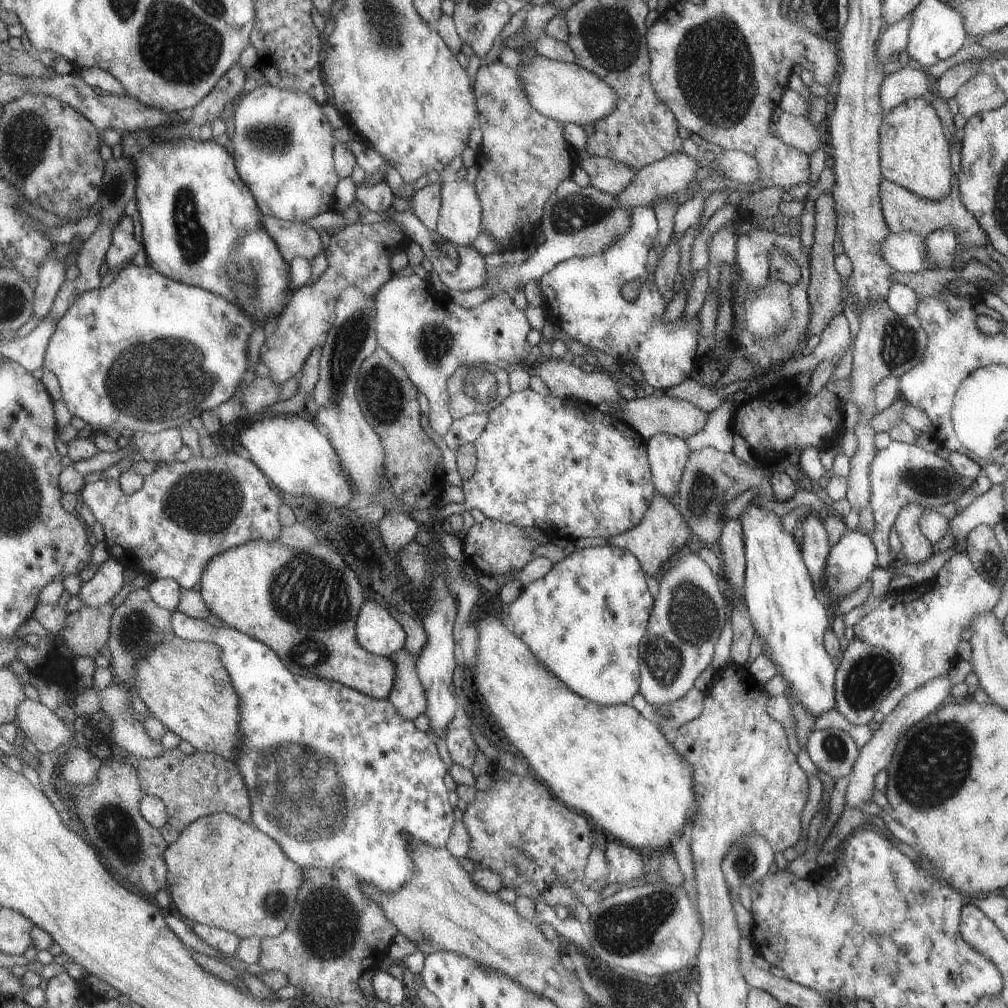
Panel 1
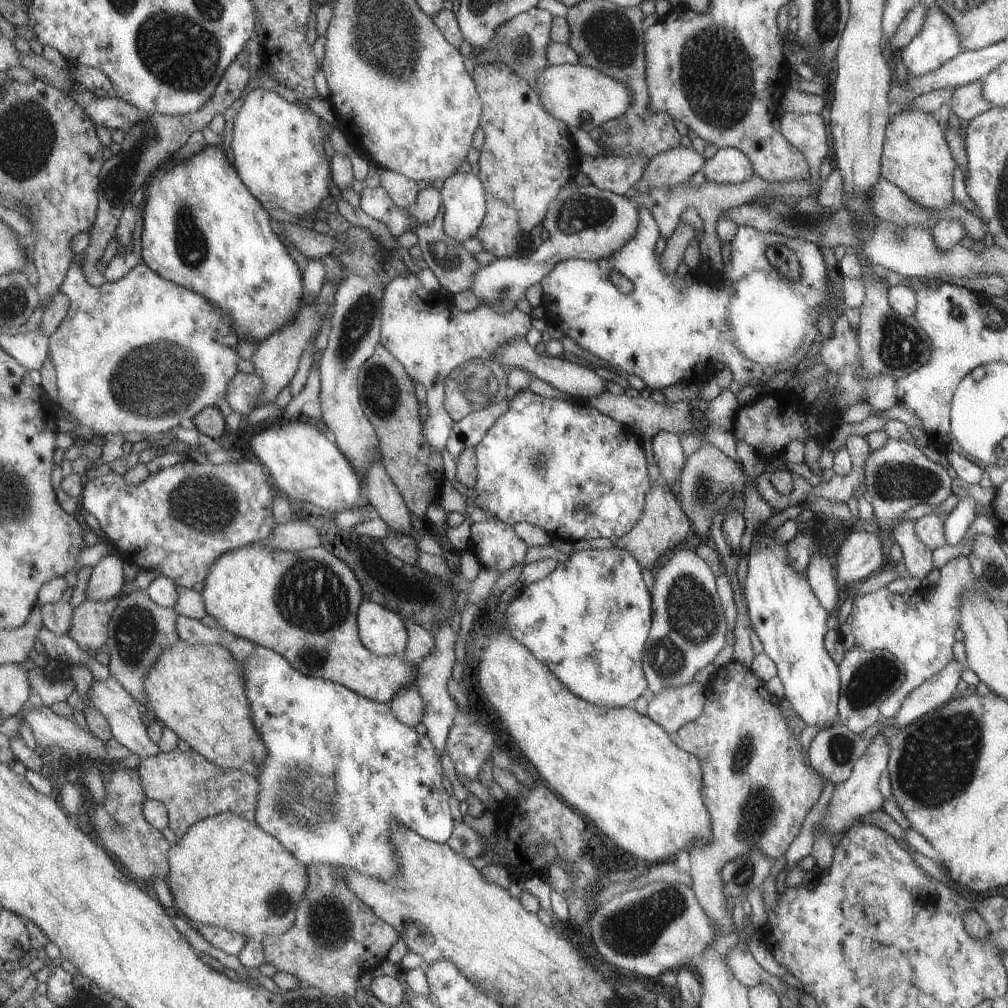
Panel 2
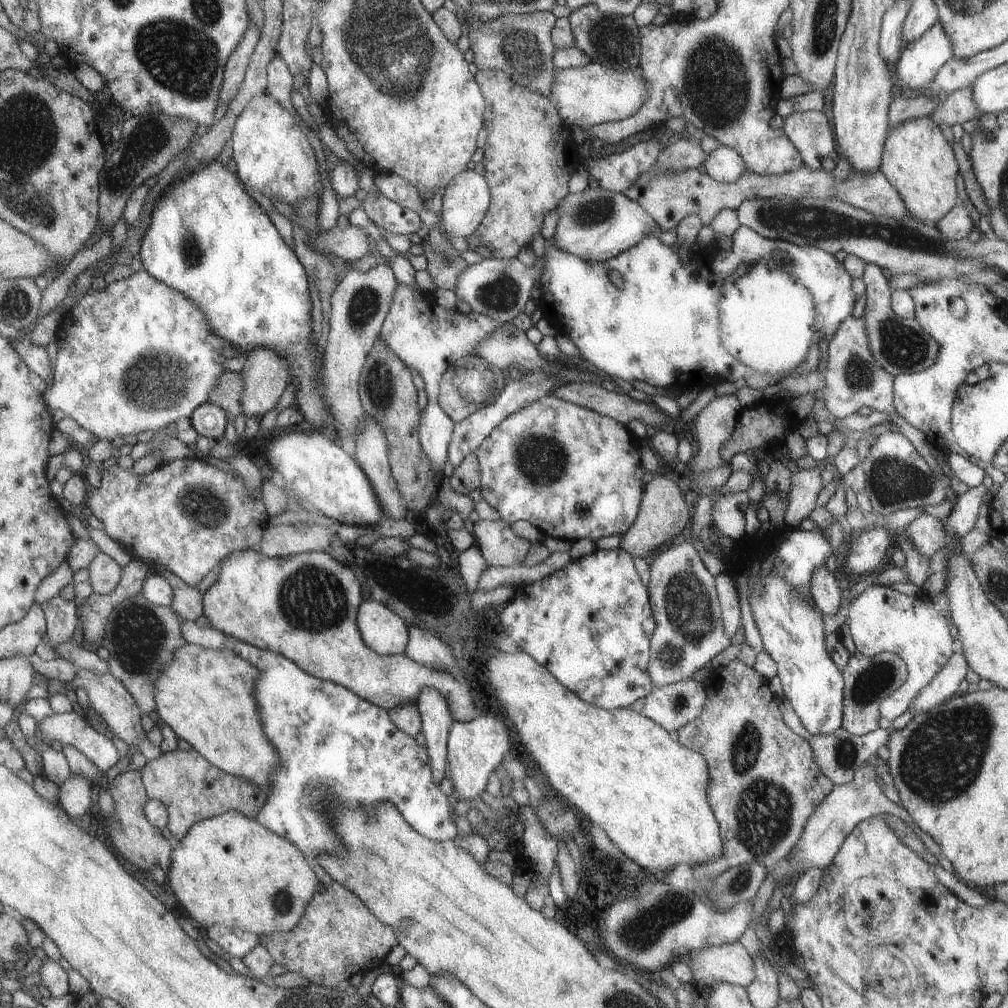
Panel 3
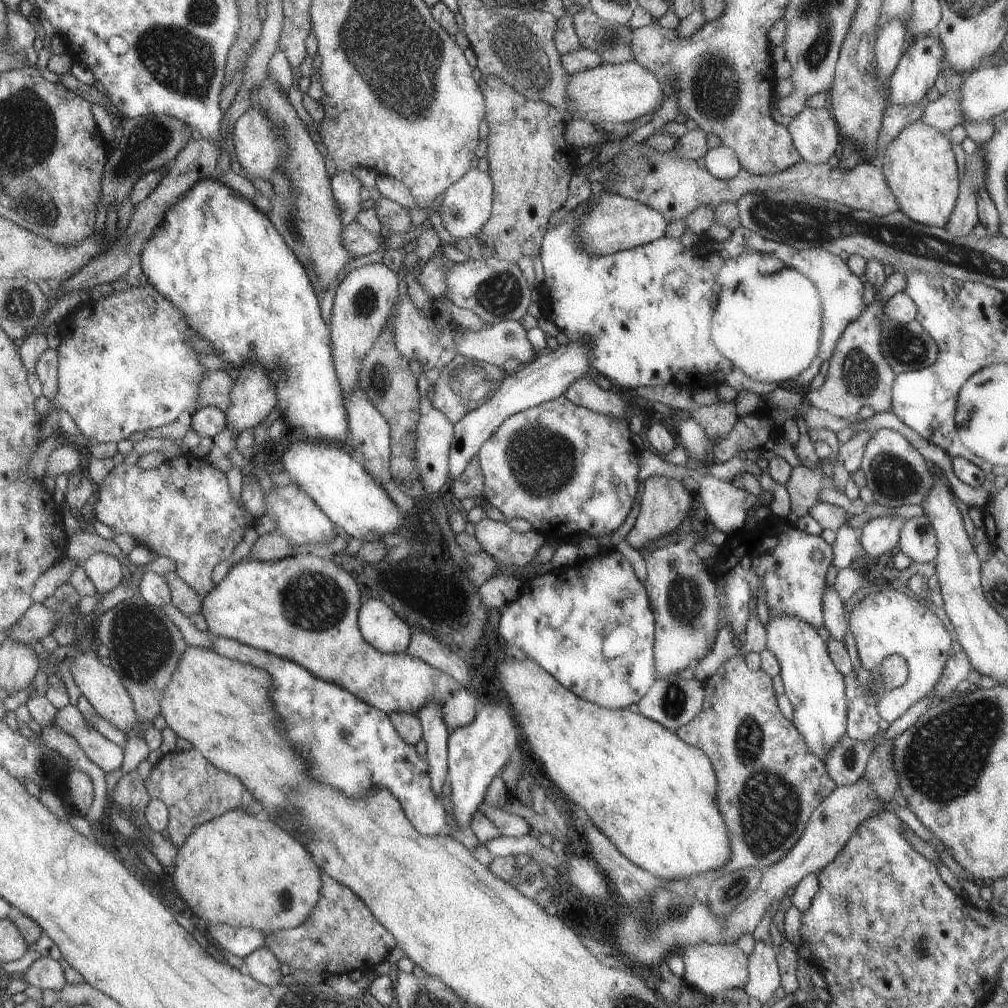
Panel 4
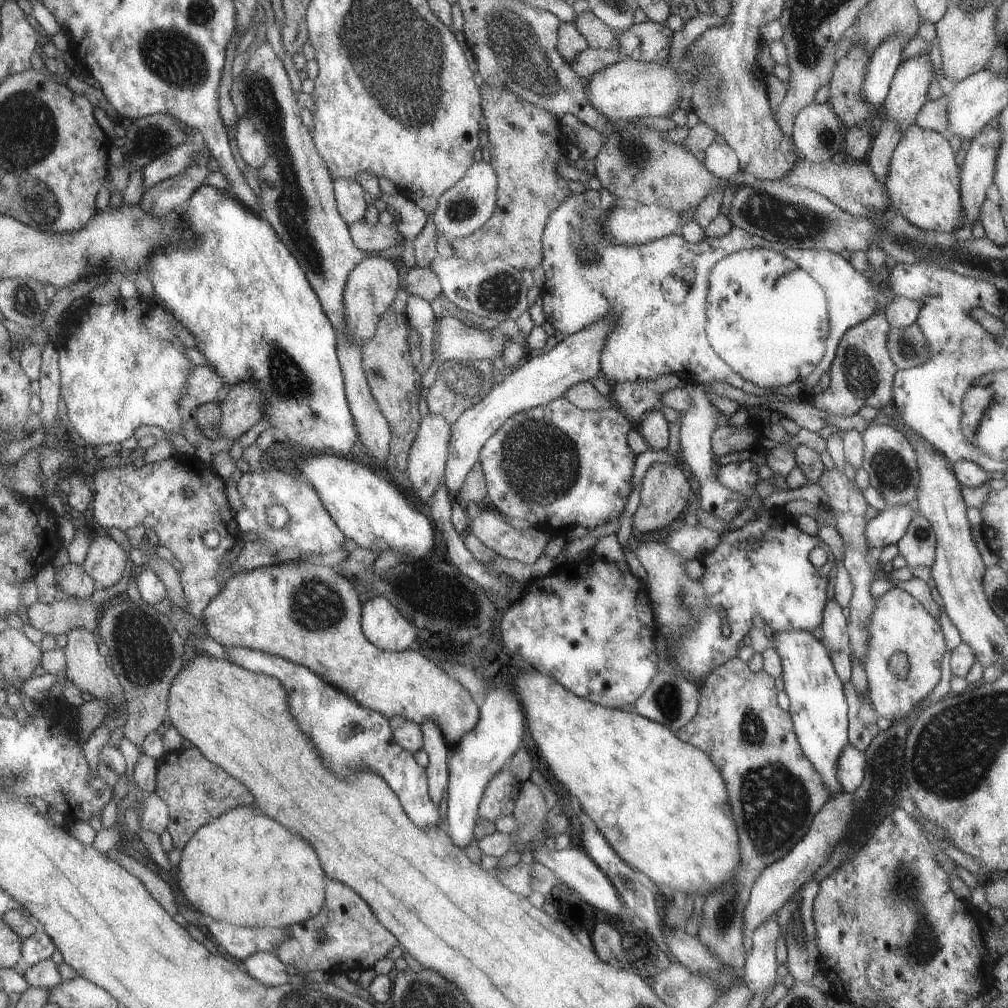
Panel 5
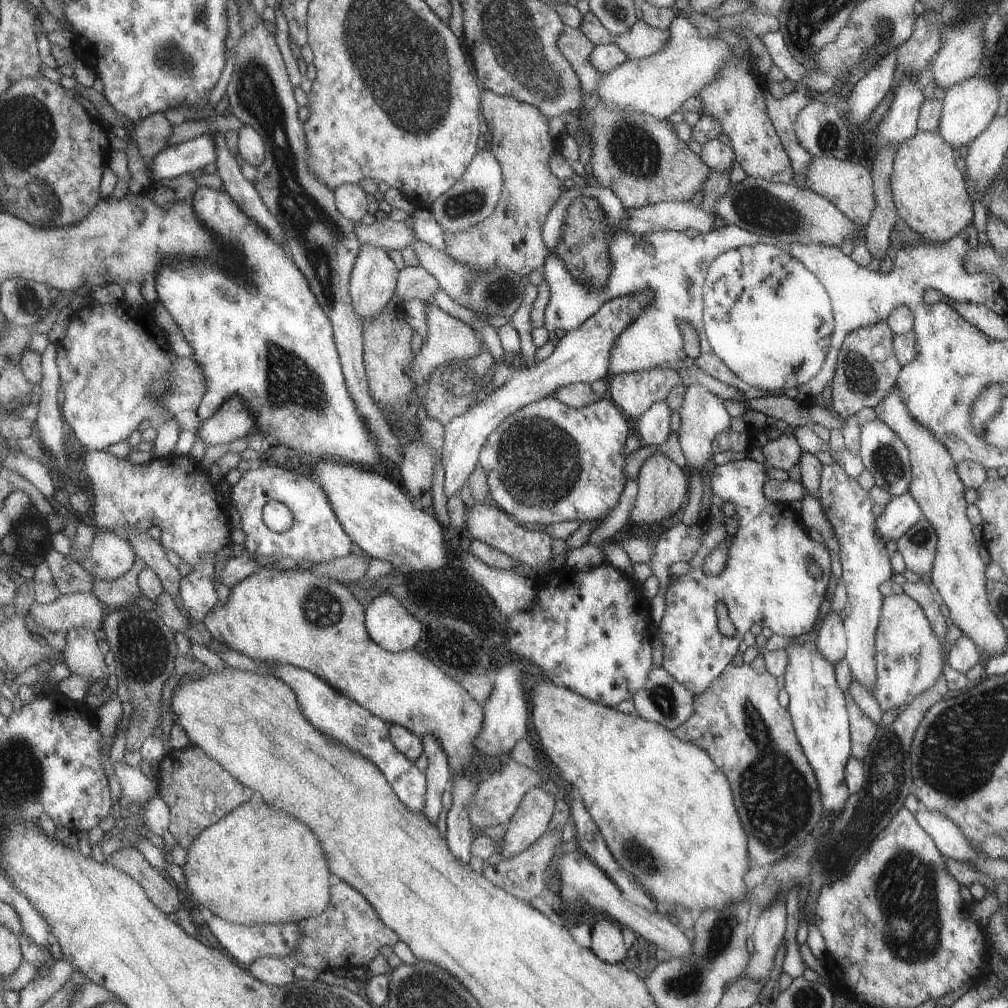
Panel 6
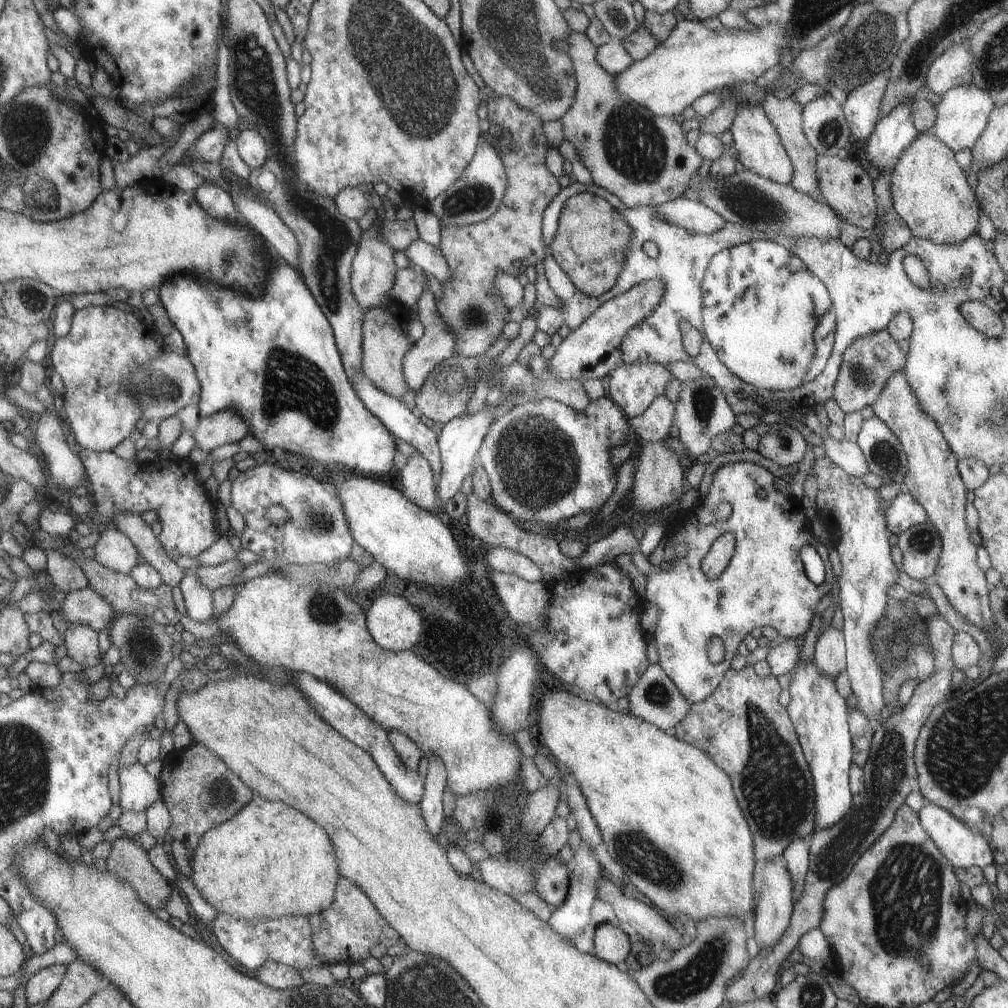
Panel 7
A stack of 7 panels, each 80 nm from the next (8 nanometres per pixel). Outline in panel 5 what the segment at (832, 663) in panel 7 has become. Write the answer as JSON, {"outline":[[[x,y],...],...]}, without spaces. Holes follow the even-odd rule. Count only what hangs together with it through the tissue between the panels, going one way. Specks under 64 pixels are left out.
{"outline":[[[834,599],[825,604],[824,619],[821,621],[821,642],[829,650],[829,654],[831,651],[848,648],[847,621],[841,609]]]}

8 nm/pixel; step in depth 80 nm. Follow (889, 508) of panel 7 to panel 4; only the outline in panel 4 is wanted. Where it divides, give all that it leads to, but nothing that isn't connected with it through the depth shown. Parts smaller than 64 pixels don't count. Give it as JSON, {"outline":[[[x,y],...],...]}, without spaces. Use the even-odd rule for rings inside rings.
{"outline":[[[895,514],[867,521],[859,536],[864,561],[873,566],[881,554],[885,554],[887,550],[894,551],[893,546],[899,542],[900,528],[904,522],[903,517]]]}

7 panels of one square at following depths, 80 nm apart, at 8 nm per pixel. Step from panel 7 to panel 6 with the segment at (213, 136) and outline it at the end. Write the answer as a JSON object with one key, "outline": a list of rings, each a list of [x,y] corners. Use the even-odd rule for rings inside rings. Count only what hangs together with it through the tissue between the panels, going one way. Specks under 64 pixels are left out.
{"outline":[[[213,134],[199,135],[186,142],[178,143],[161,151],[155,160],[148,164],[148,178],[152,183],[161,179],[172,179],[183,173],[193,173],[216,157]]]}

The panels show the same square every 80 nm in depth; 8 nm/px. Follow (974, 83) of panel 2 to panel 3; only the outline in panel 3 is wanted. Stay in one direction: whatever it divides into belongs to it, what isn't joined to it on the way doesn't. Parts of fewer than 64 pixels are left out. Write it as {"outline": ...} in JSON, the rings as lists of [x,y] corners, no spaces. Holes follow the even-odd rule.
{"outline":[[[963,87],[946,94],[945,100],[935,107],[929,118],[935,123],[945,123],[950,126],[960,125],[967,120],[978,118],[980,110],[972,99],[969,87]]]}

